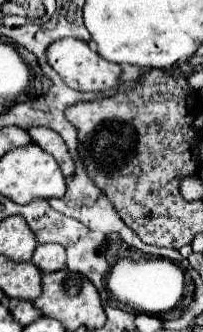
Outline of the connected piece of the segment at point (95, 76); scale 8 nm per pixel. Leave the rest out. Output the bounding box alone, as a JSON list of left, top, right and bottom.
[47,37,121,93]

